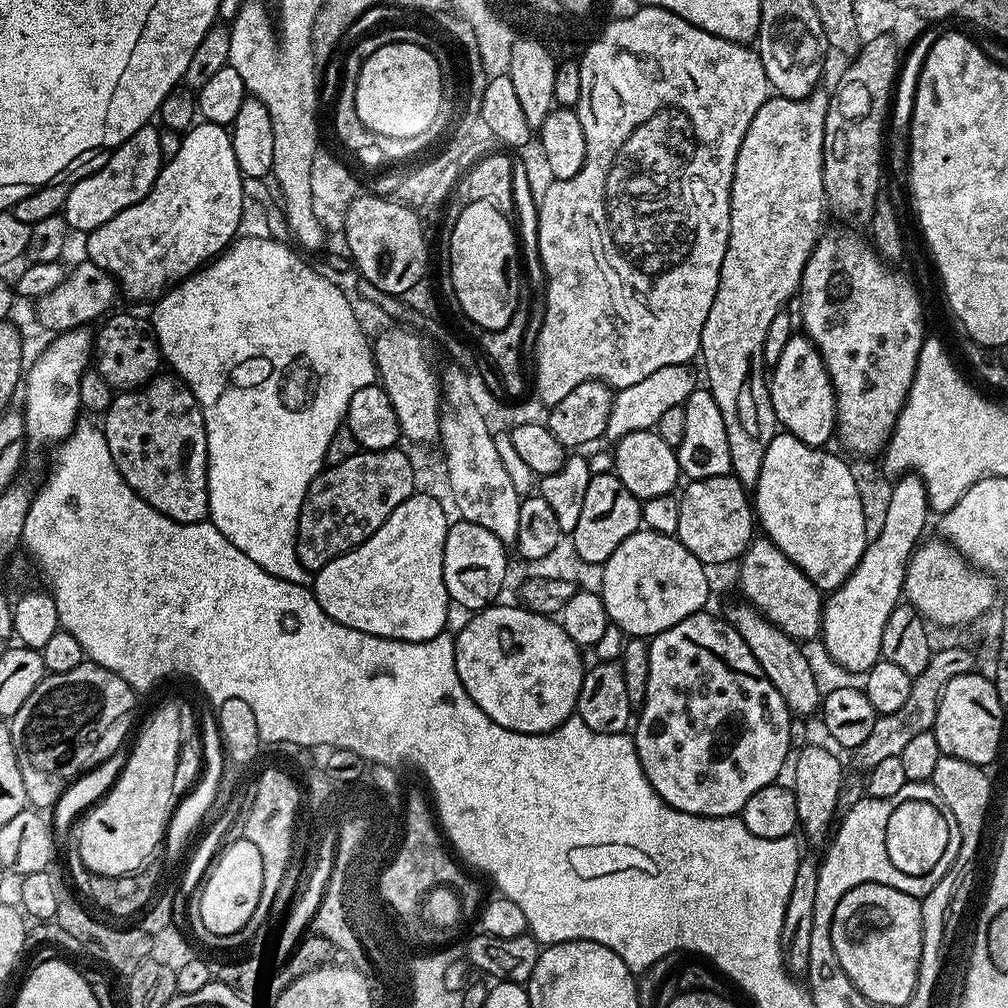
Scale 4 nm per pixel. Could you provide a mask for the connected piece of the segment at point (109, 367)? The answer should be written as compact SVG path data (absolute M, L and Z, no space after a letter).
M118 312L109 315L99 325L100 333L95 333L94 368L113 390L142 388L157 375L159 368L156 367L162 364L160 346L156 343L156 334L151 323L145 317L143 320L142 317L131 316L128 312Z

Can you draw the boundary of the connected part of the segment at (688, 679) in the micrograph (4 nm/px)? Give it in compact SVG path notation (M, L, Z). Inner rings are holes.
M705 610L696 612L690 618L670 626L670 630L658 633L657 636L651 637L648 645L649 650L649 681L646 682L646 694L643 704L639 705L638 715L634 720L634 739L638 758L650 786L660 795L670 806L674 806L683 812L689 812L695 816L735 816L743 813L746 802L758 790L762 790L767 784L777 783L780 771L784 768L784 763L790 760L790 728L793 717L788 711L786 702L778 690L766 678L762 666L758 666L758 658L750 654L750 646L742 642L738 630L728 623L727 619L711 616L711 611Z

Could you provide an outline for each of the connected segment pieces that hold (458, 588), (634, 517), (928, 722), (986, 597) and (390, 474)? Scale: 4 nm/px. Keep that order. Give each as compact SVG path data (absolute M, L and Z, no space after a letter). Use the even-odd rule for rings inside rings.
M461 519L449 523L444 547L444 581L449 601L472 608L468 610L489 607L497 599L503 580L510 576L508 552L506 545L494 538L486 526Z
M597 471L590 478L590 486L586 486L586 502L582 502L582 514L578 517L578 526L570 534L570 541L577 557L585 562L605 564L626 542L630 534L641 531L641 505L640 501L622 482L617 478L615 471Z
M963 646L933 651L926 670L922 670L922 674L918 674L913 679L910 695L907 696L905 704L902 705L902 710L894 710L894 714L886 714L885 716L877 715L874 730L870 730L866 742L862 742L862 746L858 746L854 750L856 764L861 768L860 770L878 766L878 762L884 761L885 758L900 757L902 749L915 736L923 732L933 731L936 723L936 711L940 705L940 696L944 692L946 682L950 682L950 678L973 671L973 668L972 656Z
M925 539L913 552L908 561L903 595L929 625L955 629L956 624L979 621L997 603L996 584L989 573L970 564L947 539L939 539Z
M400 446L373 452L361 450L354 454L354 458L346 458L346 462L327 465L316 475L314 482L310 482L308 496L300 511L300 521L296 527L298 562L302 562L307 572L319 572L326 562L366 542L366 538L370 538L370 534L374 534L374 530L378 530L378 526L382 526L382 522L386 522L386 518L390 518L390 514L394 514L394 510L398 510L398 506L402 506L402 502L414 493L414 472L405 449Z

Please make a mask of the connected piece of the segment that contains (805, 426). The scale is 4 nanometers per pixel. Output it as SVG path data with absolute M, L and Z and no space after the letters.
M794 334L790 342L786 342L786 347L782 350L782 358L778 358L778 362L770 372L770 391L777 425L787 435L806 442L806 446L811 448L824 448L831 436L833 439L836 432L836 392L832 389L832 379L820 356L820 351L807 335Z

